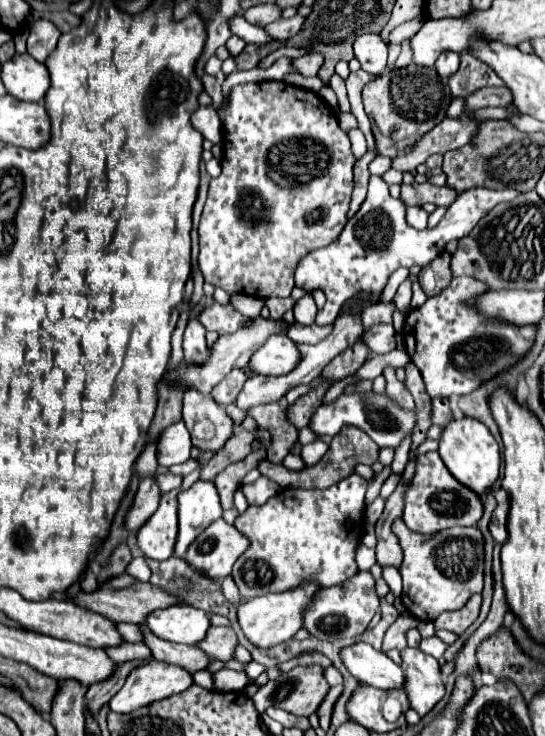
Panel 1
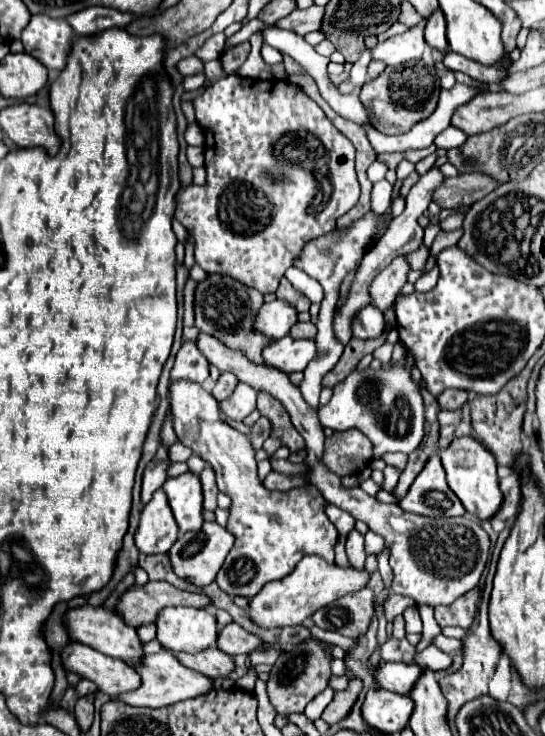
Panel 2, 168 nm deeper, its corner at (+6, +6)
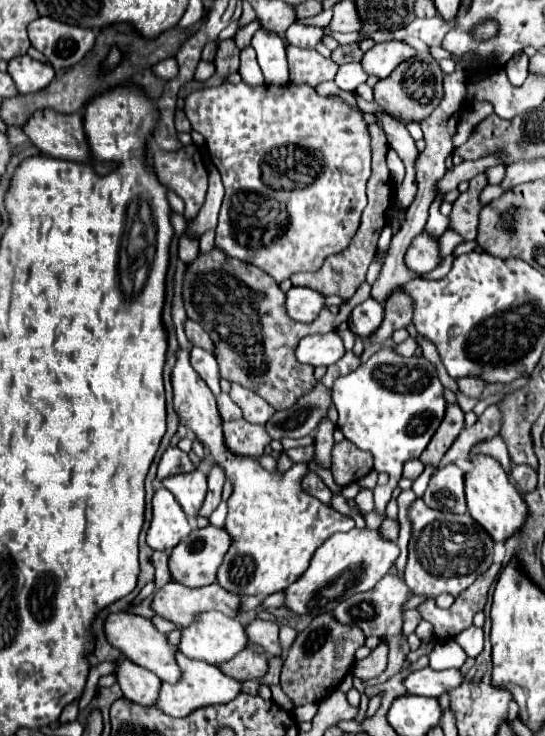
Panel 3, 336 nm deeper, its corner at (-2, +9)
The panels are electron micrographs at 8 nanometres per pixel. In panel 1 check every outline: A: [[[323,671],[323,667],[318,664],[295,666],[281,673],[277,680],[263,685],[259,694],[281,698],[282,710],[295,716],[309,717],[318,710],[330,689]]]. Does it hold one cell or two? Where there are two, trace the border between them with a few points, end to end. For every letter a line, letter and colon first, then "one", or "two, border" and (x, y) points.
A: one

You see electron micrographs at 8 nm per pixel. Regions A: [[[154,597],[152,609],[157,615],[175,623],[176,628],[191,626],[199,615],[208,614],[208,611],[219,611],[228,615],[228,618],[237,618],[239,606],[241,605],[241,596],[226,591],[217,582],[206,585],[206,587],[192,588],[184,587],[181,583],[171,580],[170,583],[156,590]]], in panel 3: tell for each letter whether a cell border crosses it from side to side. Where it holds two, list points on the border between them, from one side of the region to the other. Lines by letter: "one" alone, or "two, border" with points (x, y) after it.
A: one

